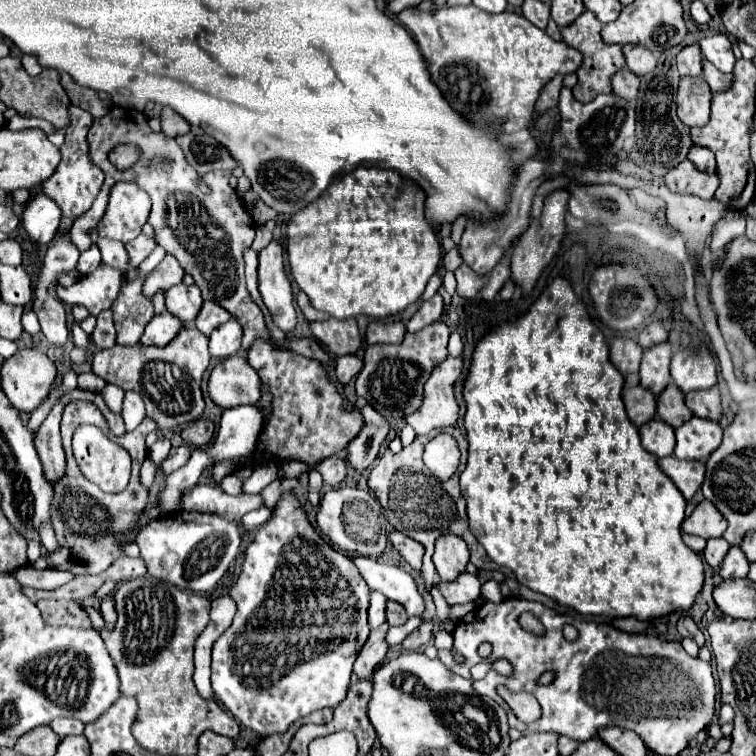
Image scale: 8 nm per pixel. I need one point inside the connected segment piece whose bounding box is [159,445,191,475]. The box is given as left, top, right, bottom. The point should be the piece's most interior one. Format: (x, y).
(177, 456)

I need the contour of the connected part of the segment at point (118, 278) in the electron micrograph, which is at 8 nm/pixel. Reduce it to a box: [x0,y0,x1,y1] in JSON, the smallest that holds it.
[55,265,124,315]

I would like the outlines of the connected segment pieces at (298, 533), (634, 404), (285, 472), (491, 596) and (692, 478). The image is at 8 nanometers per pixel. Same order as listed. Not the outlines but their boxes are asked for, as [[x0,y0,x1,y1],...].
[[211,493,369,737],[623,373,657,427],[279,461,311,479],[483,581,505,603],[659,455,705,501]]

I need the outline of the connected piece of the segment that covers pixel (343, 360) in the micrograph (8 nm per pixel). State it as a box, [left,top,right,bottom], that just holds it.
[335,355,363,385]

